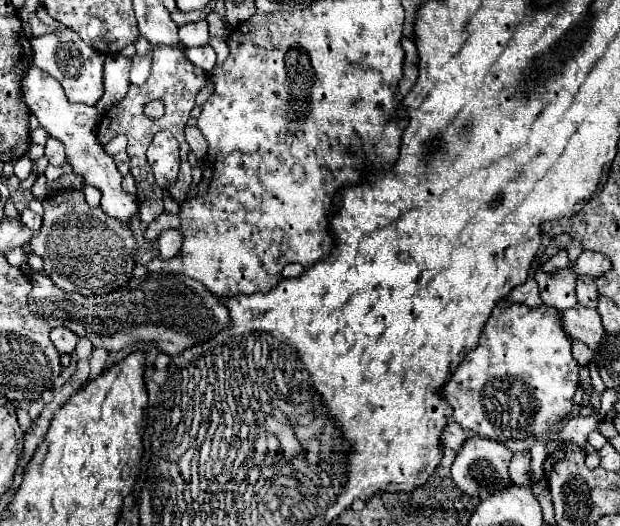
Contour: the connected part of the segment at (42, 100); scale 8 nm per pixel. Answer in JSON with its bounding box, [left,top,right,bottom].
[21,64,139,227]

